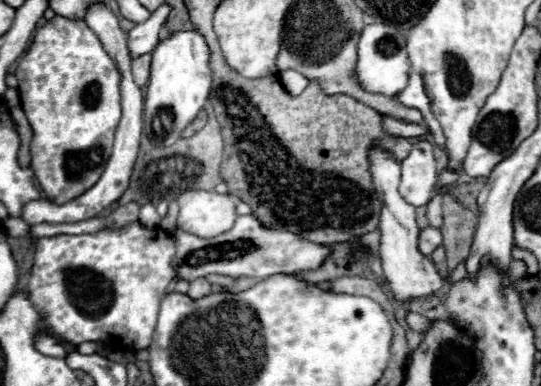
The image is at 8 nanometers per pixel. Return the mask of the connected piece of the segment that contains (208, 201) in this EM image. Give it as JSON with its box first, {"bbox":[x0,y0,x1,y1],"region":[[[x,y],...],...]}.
{"bbox":[178,190,238,238],"region":[[[184,190],[178,196],[178,206],[178,228],[200,238],[220,236],[228,232],[238,220],[238,210],[232,194]]]}

